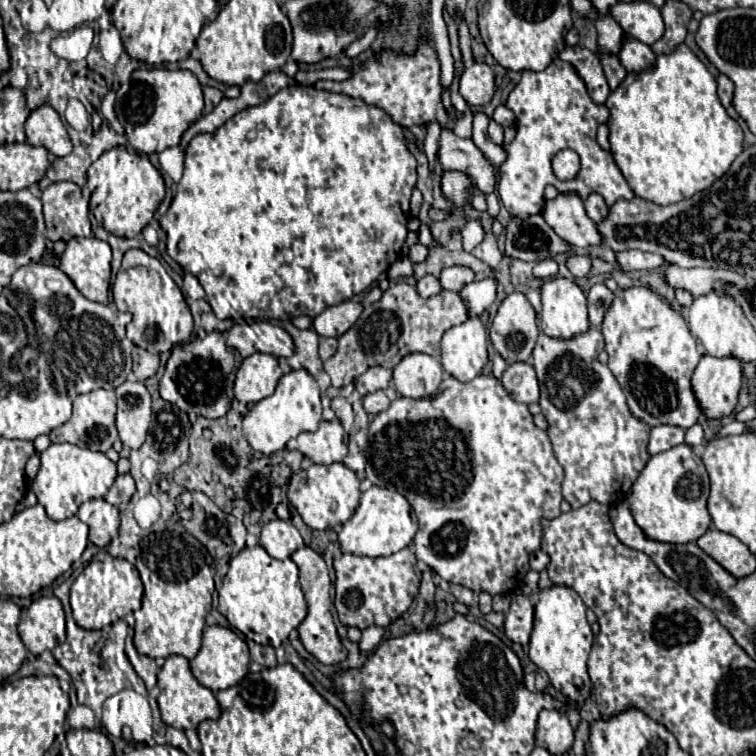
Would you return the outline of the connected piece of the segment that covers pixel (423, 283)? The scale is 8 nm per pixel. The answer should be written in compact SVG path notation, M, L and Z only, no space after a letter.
M427 274L421 280L417 280L415 288L417 288L417 292L419 292L421 298L429 298L429 296L435 296L441 290L441 284L439 284L439 280L435 276Z

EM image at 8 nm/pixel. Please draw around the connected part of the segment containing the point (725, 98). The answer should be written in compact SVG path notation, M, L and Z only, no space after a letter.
M721 74L719 78L717 78L717 84L719 84L719 100L721 100L721 104L725 106L725 108L729 108L731 106L731 100L733 100L733 82L725 76L725 74Z

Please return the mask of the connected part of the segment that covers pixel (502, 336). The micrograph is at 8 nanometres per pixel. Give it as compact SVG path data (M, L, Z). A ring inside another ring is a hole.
M521 290L511 292L501 302L491 322L489 336L495 350L507 362L531 362L531 348L535 348L539 328L535 310Z

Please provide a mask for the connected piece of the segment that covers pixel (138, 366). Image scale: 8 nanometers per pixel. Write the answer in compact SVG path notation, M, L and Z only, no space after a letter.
M135 348L132 353L132 359L133 372L135 372L135 376L137 376L141 382L145 382L147 378L151 378L151 376L157 374L160 365L159 355L149 354L149 352L143 348Z

